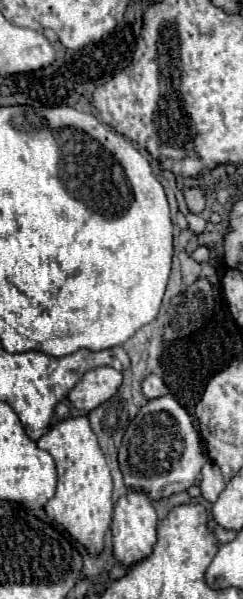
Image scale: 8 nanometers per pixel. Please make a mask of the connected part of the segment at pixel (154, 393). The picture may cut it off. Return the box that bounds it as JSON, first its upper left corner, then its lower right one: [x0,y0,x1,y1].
[142,374,168,400]

